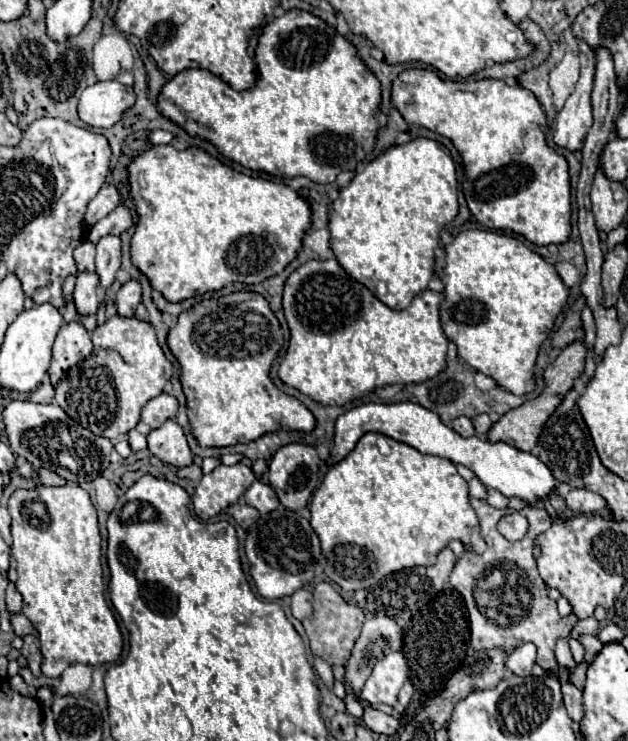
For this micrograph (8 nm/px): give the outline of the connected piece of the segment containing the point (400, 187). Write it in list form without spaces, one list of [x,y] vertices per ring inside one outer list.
[[[411,139],[373,159],[351,183],[339,191],[329,217],[331,251],[349,277],[365,285],[389,309],[405,309],[411,299],[427,289],[433,275],[433,251],[439,247],[439,231],[457,215],[457,173],[447,147],[433,139]]]

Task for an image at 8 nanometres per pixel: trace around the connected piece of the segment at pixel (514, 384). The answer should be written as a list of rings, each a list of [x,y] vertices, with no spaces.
[[[467,229],[461,231],[449,245],[445,245],[445,267],[441,271],[441,281],[445,285],[443,301],[439,305],[441,327],[447,339],[455,343],[459,357],[475,371],[495,379],[499,387],[515,395],[533,391],[533,365],[539,345],[547,337],[545,331],[553,329],[553,323],[569,297],[569,289],[557,275],[555,267],[541,255],[527,249],[515,237]]]

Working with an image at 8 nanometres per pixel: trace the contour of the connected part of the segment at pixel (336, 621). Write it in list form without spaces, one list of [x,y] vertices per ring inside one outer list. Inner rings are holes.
[[[317,583],[315,585],[315,601],[313,601],[313,615],[309,617],[307,625],[307,637],[311,641],[311,653],[313,657],[325,659],[329,665],[341,665],[345,667],[351,651],[355,647],[355,641],[361,635],[361,627],[365,623],[365,613],[359,605],[345,601],[339,591],[331,583]]]

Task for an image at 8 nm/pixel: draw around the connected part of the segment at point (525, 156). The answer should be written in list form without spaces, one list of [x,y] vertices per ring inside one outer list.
[[[405,69],[393,79],[391,105],[401,113],[409,125],[421,125],[433,133],[439,133],[455,145],[463,159],[469,189],[465,193],[469,211],[473,217],[489,227],[523,235],[535,245],[563,243],[571,231],[571,189],[567,161],[557,155],[545,143],[545,113],[535,95],[519,85],[511,87],[499,79],[465,79],[451,81],[441,79],[429,69]]]

